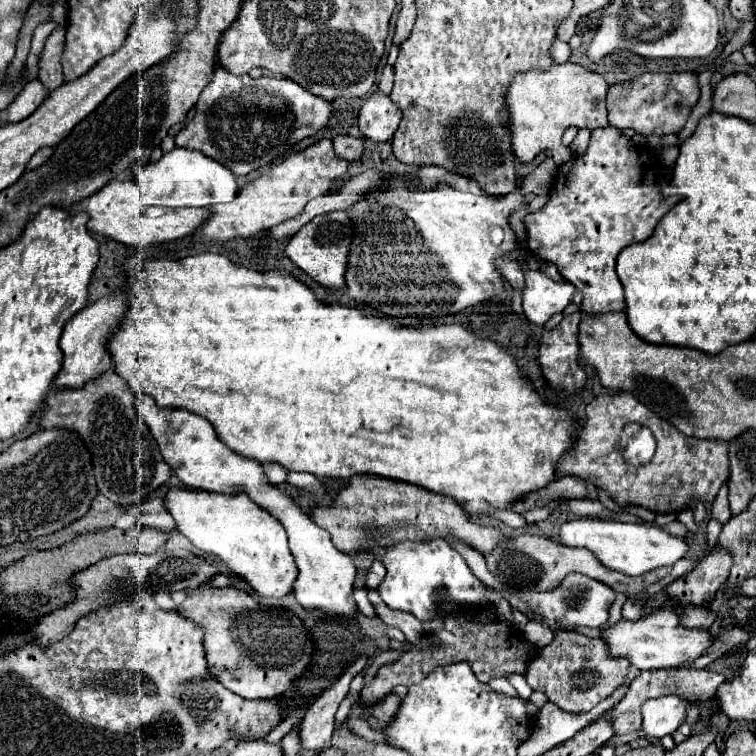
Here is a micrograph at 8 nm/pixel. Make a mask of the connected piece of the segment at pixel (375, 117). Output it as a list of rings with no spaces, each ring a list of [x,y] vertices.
[[[374,92],[370,98],[364,100],[358,112],[358,126],[366,138],[374,142],[386,142],[398,128],[400,118],[402,112],[400,108],[396,108],[390,96],[384,92]]]

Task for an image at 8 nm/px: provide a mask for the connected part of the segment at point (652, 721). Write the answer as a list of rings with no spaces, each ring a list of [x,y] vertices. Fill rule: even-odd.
[[[662,696],[642,704],[642,732],[646,738],[664,738],[672,734],[686,716],[688,702],[678,696]]]

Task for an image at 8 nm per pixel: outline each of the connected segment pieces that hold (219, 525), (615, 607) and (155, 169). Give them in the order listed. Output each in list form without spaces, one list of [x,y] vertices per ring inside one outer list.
[[[170,490],[164,500],[178,530],[196,548],[220,558],[228,572],[248,582],[258,596],[276,602],[292,594],[298,568],[288,548],[286,530],[270,512],[260,508],[246,494],[228,496],[194,490]]]
[[[620,594],[616,596],[616,602],[613,602],[609,610],[608,624],[614,624],[616,620],[622,618],[622,606],[624,606],[624,600],[626,600],[626,596],[620,596]]]
[[[174,148],[172,152],[164,154],[158,162],[140,166],[136,170],[136,182],[140,182],[140,184],[154,182],[154,188],[164,186],[164,190],[166,190],[164,206],[168,206],[168,208],[184,208],[184,206],[206,208],[206,206],[214,206],[214,204],[224,204],[224,202],[230,202],[238,192],[236,176],[228,168],[224,168],[216,160],[204,156],[202,152],[188,150],[188,148]]]

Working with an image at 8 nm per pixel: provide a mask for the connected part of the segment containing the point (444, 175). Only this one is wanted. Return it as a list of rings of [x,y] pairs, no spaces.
[[[424,166],[414,176],[418,180],[422,180],[422,188],[434,188],[438,182],[452,184],[452,180],[454,180],[454,174],[448,172],[446,168],[440,168],[440,166]]]

